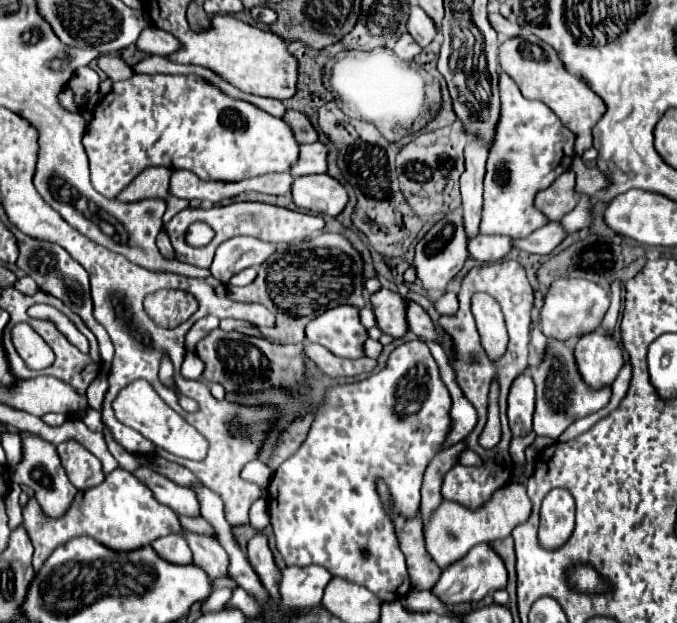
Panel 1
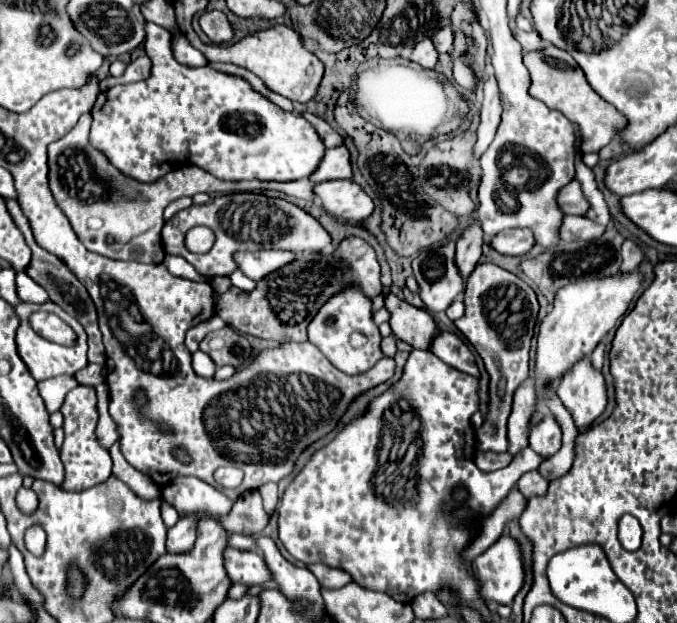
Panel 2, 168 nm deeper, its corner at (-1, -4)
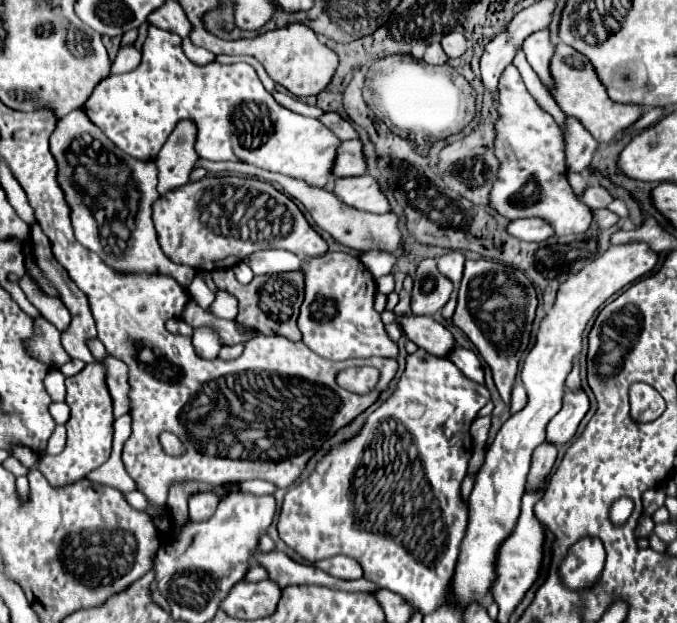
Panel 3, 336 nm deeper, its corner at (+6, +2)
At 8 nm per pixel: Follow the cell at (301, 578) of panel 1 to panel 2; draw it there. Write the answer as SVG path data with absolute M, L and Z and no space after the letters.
M308 565L308 571L312 571L320 583L322 589L338 589L342 585L346 585L348 581L352 581L352 577L342 571L342 569L334 569L334 567L328 567L328 565Z

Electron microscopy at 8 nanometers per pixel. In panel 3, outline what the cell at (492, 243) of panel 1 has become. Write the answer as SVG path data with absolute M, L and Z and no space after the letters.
M529 217L529 219L517 219L507 225L507 231L523 241L545 241L553 237L553 227L549 227L549 221L543 221L541 217Z

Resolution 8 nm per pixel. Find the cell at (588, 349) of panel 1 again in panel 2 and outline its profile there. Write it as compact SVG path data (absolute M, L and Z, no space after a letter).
M590 357L580 359L580 363L560 379L556 393L572 413L576 427L590 425L604 413L608 403L604 373L602 369L594 369Z

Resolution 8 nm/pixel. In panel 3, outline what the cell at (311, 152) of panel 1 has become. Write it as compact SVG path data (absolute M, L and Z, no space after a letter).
M359 139L343 141L343 145L339 147L339 153L337 153L333 173L337 177L351 177L351 175L365 175L367 173L363 143Z

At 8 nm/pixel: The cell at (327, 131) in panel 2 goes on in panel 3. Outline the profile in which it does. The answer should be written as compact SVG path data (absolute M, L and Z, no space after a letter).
M325 113L323 117L319 117L319 121L329 127L341 141L347 141L347 139L357 139L357 131L351 127L351 123L347 119L343 119L339 113Z

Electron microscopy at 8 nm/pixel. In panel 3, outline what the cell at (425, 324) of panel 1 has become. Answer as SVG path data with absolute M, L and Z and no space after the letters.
M455 347L449 355L449 359L461 369L461 373L465 377L469 377L475 383L483 383L483 369L481 369L481 361L479 357L471 351L471 349L463 349L463 347Z

